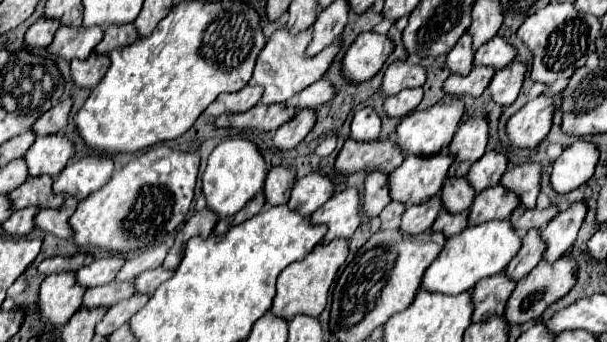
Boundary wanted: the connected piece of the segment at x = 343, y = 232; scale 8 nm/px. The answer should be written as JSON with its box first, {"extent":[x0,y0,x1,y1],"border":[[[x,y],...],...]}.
{"extent":[311,188,361,242],"border":[[[345,188],[343,192],[331,196],[311,216],[311,222],[329,226],[329,232],[325,234],[323,242],[331,242],[335,238],[351,238],[361,222],[359,208],[361,208],[361,202],[359,202],[357,188]]]}

